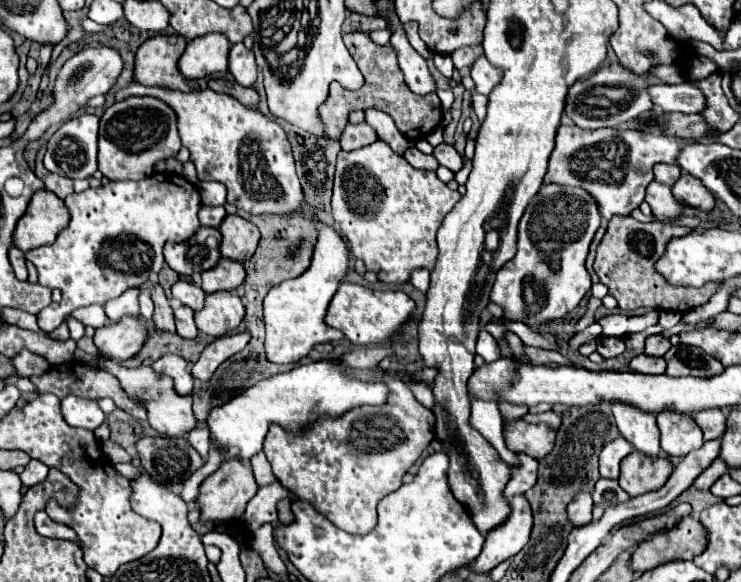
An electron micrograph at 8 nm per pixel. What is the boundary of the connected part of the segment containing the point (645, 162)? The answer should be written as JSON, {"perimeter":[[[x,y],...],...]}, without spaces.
{"perimeter":[[[562,125],[558,127],[556,133],[556,145],[554,151],[550,155],[550,165],[548,165],[548,173],[544,177],[544,183],[556,183],[562,187],[582,187],[586,189],[596,205],[602,217],[610,219],[612,215],[630,215],[632,209],[636,209],[642,201],[644,201],[644,191],[646,185],[654,179],[652,175],[652,167],[654,163],[674,163],[680,155],[680,151],[686,145],[694,145],[698,141],[694,139],[676,139],[670,135],[654,135],[654,131],[642,131],[642,129],[596,129],[596,131],[584,131],[578,129],[576,125],[568,127]]]}

